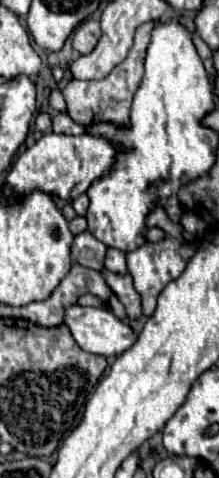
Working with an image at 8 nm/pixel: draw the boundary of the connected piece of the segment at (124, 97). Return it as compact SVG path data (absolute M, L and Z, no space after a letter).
M150 21L150 23L144 23L138 27L136 37L134 37L134 45L132 45L128 57L120 65L116 65L108 77L104 77L100 81L72 79L66 83L66 87L62 89L66 105L68 105L66 113L76 123L88 127L88 125L106 121L106 123L114 123L118 127L130 127L130 105L132 105L132 97L140 85L140 79L144 75L144 55L150 45L150 35L152 35L154 27L156 27L156 21Z

